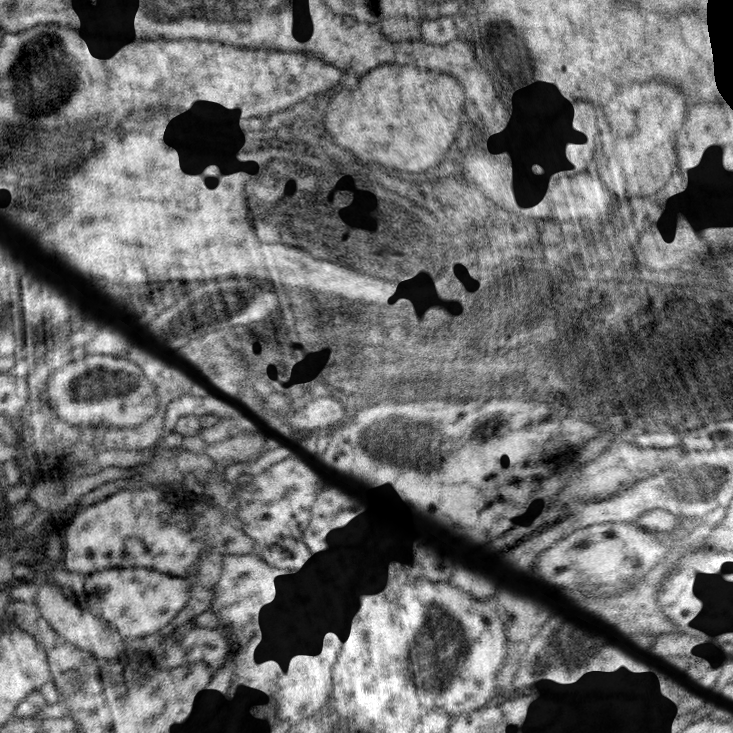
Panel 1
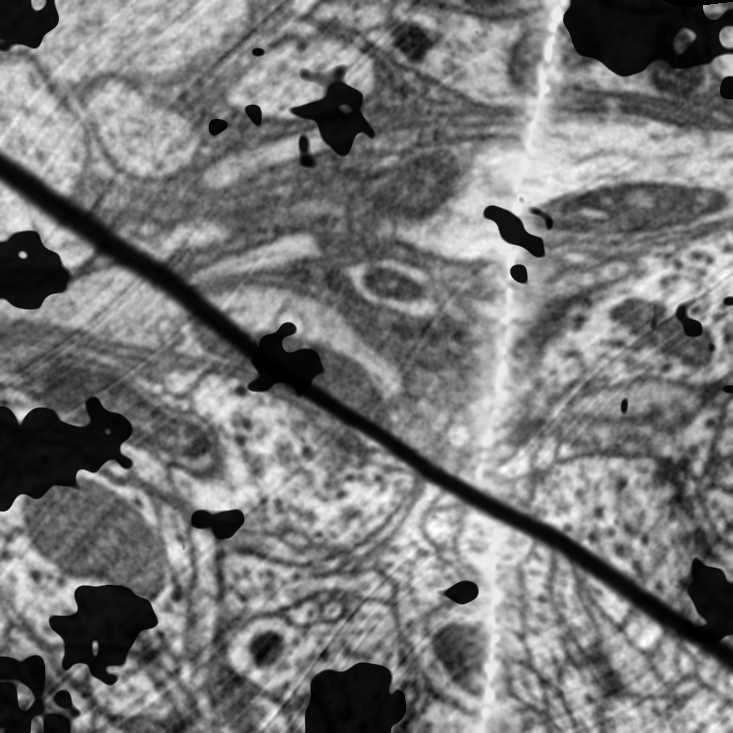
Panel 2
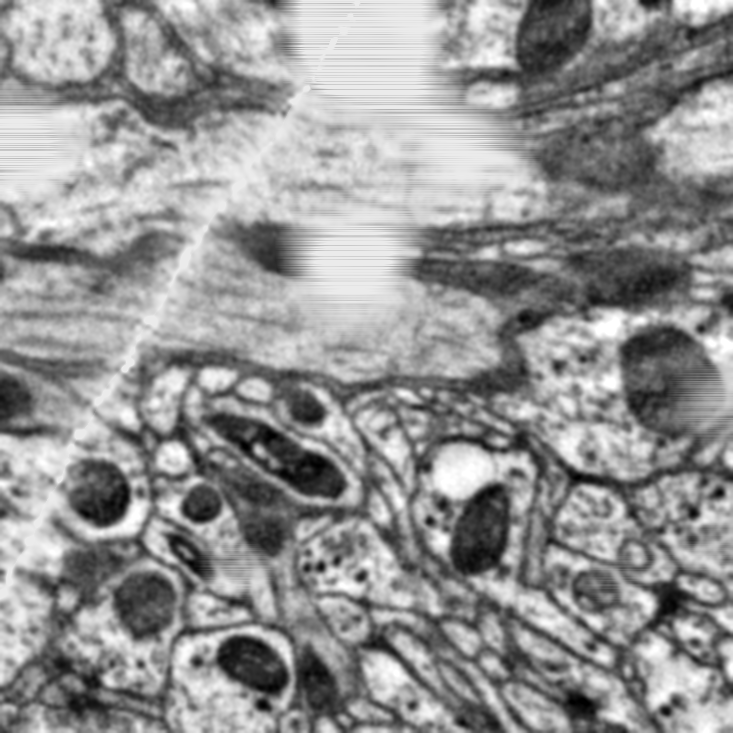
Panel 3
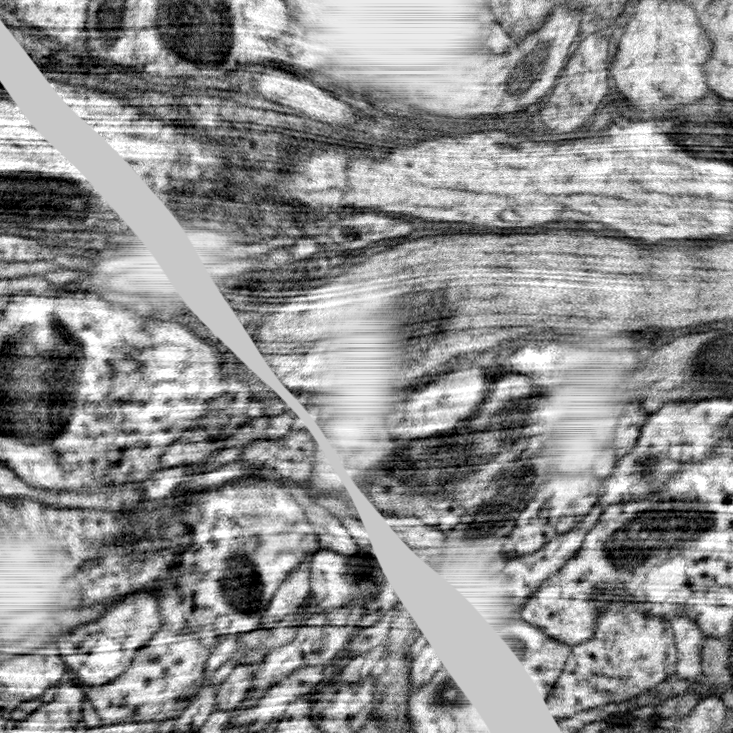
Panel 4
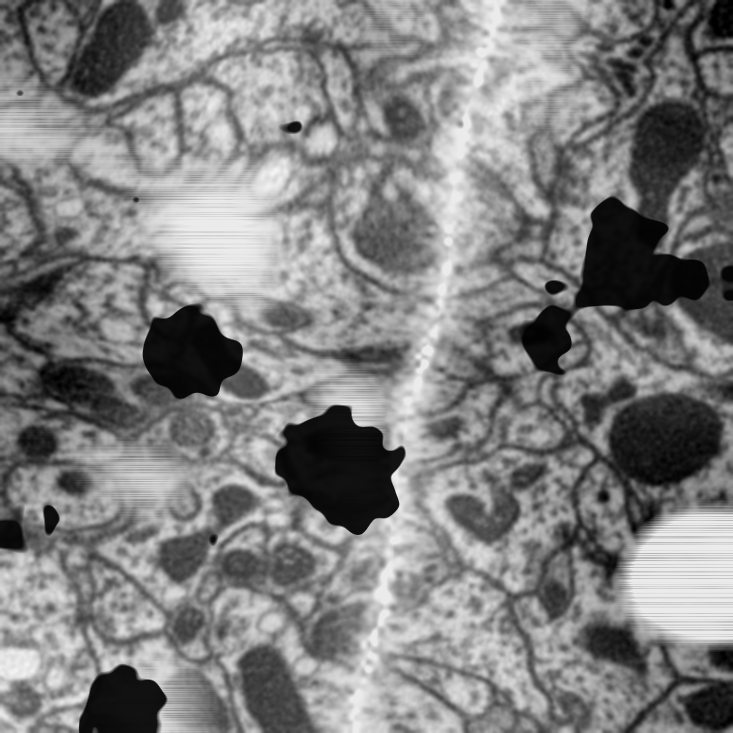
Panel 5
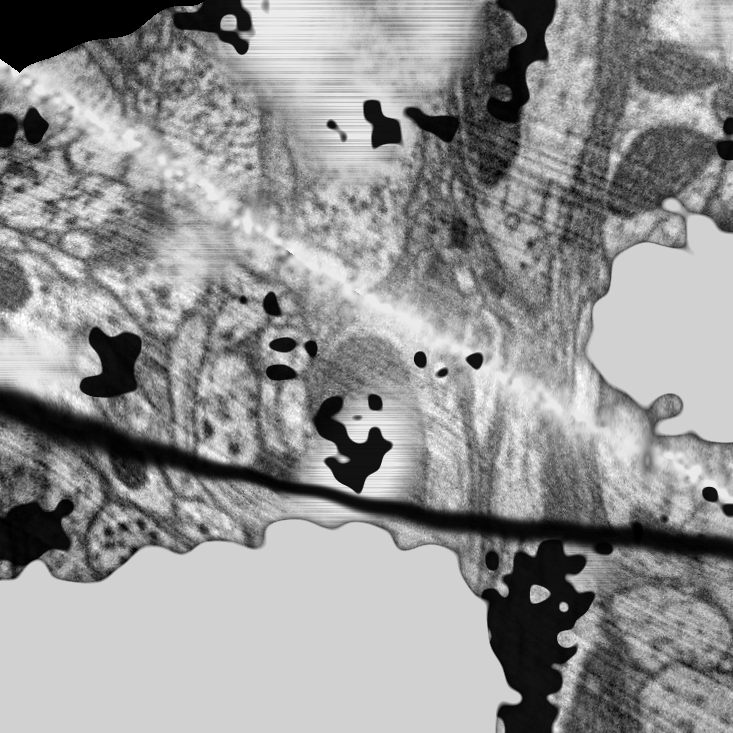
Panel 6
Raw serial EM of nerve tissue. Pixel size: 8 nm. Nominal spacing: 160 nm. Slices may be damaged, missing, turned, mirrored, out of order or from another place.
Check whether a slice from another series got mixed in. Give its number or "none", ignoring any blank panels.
5

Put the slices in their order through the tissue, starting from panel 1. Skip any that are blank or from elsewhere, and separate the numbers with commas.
1, 2, 6, 4, 3

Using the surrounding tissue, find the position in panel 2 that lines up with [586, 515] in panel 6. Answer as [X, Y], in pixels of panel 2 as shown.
[238, 131]

